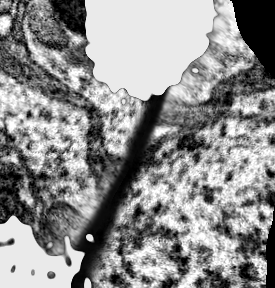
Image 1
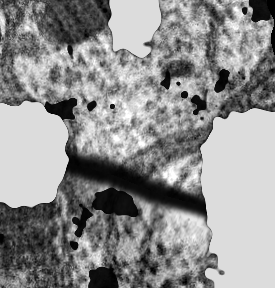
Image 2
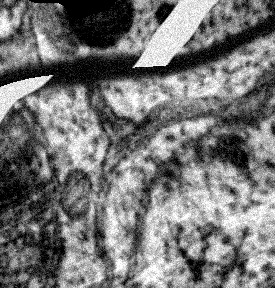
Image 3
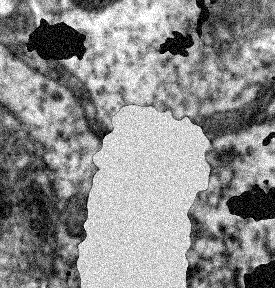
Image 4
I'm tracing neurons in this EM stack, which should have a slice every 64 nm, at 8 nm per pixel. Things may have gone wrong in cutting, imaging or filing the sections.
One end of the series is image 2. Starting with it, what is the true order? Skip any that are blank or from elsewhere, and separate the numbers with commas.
2, 1, 3, 4

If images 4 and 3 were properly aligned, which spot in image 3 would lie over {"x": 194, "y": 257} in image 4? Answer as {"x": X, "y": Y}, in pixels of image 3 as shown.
{"x": 198, "y": 251}

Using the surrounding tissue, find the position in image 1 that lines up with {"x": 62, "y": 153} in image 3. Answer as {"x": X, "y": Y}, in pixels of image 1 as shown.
{"x": 48, "y": 186}

